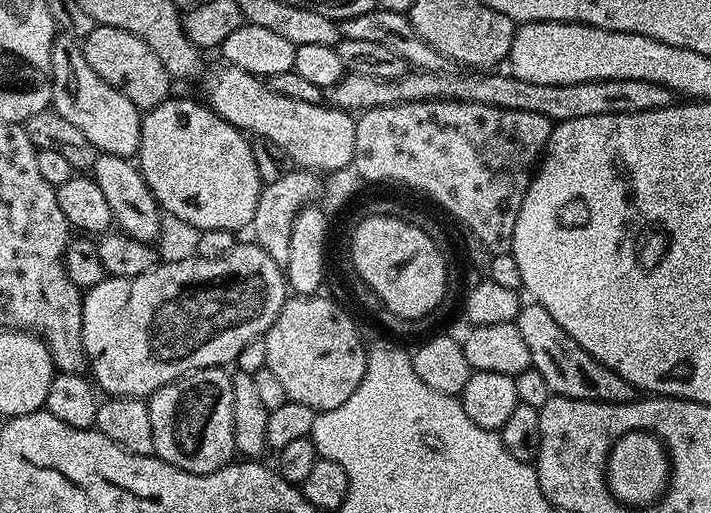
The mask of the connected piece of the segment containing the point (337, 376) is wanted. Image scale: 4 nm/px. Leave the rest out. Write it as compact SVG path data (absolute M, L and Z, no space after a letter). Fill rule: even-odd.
M293 295L285 299L275 322L262 337L266 342L266 367L278 377L288 399L302 402L316 413L342 406L358 390L368 361L366 344L360 341L351 314L324 295Z

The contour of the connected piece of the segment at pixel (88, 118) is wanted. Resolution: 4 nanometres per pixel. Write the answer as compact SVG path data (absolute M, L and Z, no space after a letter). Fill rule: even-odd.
M57 38L52 44L52 103L51 107L66 122L71 122L91 142L100 154L114 154L115 156L135 157L140 150L140 122L142 119L141 109L126 98L114 86L110 86L86 62L83 47L75 39Z

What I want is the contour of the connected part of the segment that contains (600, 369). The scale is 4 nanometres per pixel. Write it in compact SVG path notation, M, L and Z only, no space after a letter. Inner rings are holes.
M528 302L521 307L520 313L515 318L518 334L526 341L530 349L532 367L546 378L546 386L557 396L574 398L575 400L593 400L603 404L626 404L629 400L637 399L638 390L626 378L614 374L610 366L598 362L554 318L550 318L548 311L541 304Z

